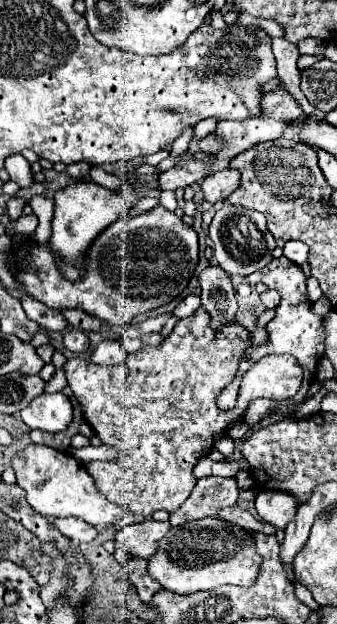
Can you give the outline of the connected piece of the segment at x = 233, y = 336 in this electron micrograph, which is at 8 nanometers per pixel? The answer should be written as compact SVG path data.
M203 307L195 311L193 319L195 319L195 325L189 325L189 319L179 321L171 331L171 335L167 335L159 345L155 347L143 345L141 351L129 353L123 365L107 367L107 365L95 365L87 359L69 359L63 367L69 387L83 409L85 421L95 429L95 435L105 445L115 445L121 451L121 457L117 461L113 463L93 461L87 465L87 471L93 475L99 491L105 497L109 497L113 503L119 503L129 513L139 513L149 517L157 509L163 509L167 513L177 511L193 491L197 483L193 475L193 467L201 457L207 457L211 453L215 435L225 433L231 425L241 421L252 400L291 399L299 391L303 381L301 365L293 357L263 357L253 365L253 369L249 369L249 373L245 373L237 405L228 411L219 409L215 403L217 395L235 379L239 361L243 359L245 351L253 347L253 343L249 339L249 331L237 321L231 321L227 325L221 325L219 329L213 329L211 315Z

